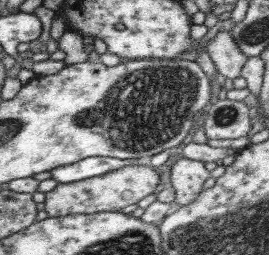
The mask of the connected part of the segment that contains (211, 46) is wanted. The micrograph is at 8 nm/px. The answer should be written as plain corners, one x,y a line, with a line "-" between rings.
215,30
210,33
205,51
214,63
217,74
224,78
238,78
247,56
238,50
232,40
229,30

